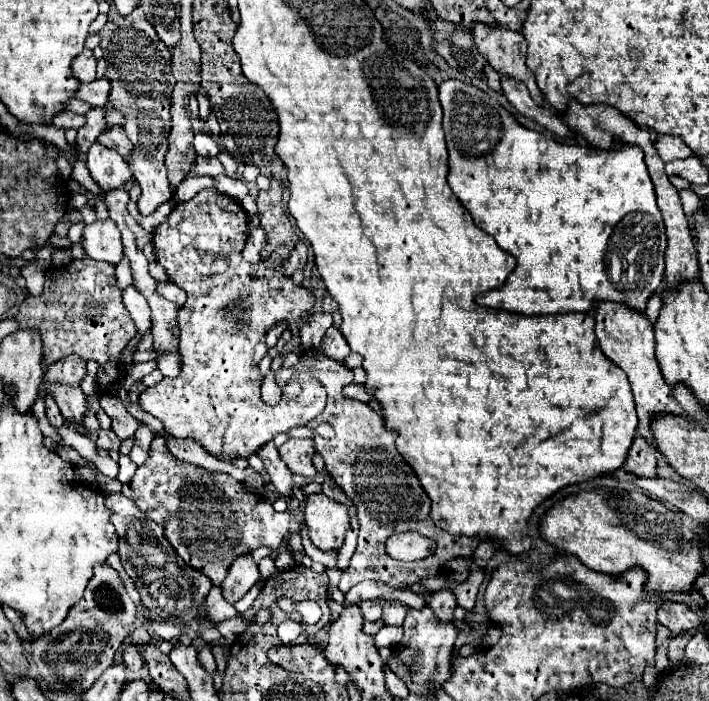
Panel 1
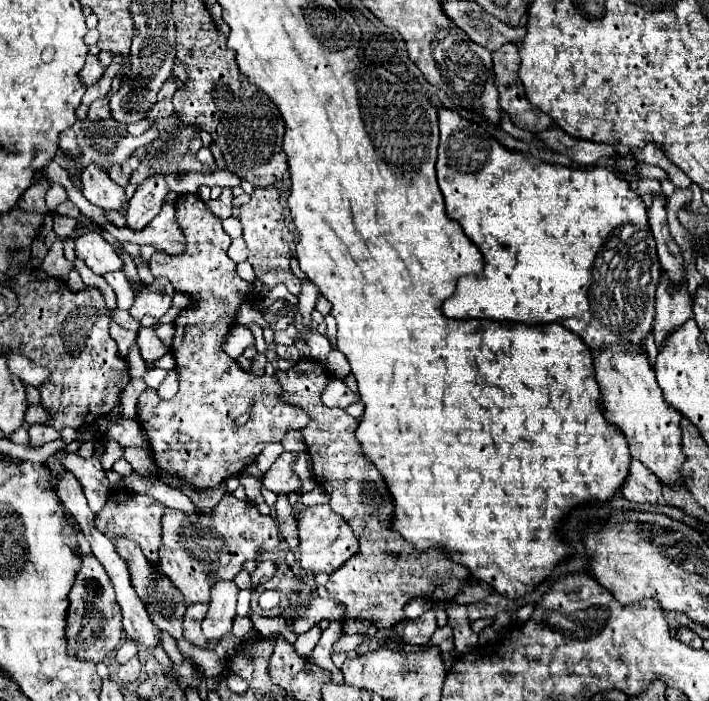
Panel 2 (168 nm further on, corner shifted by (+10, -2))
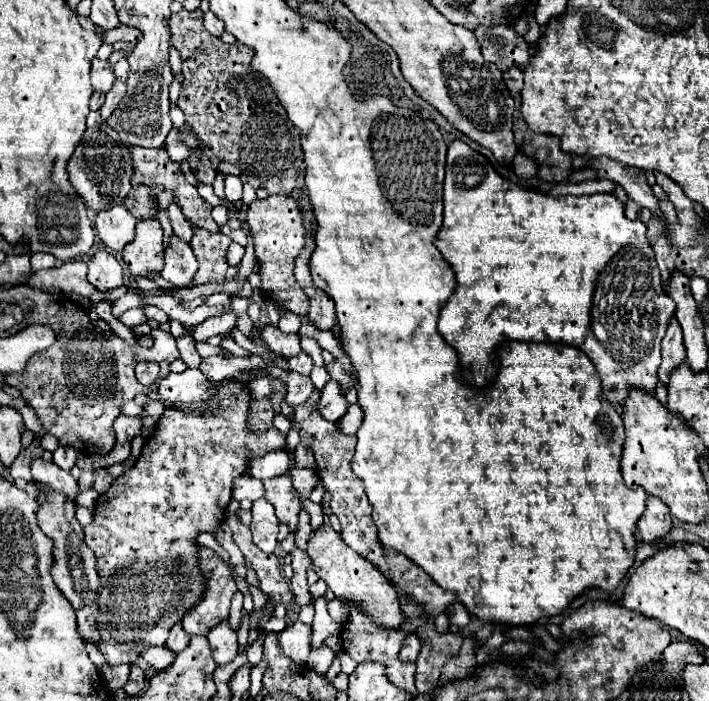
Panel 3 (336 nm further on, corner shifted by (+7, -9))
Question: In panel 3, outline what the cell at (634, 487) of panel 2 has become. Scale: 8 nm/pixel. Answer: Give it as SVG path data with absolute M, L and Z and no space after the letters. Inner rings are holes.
M655 496L647 498L647 510L639 520L639 534L645 544L651 544L659 538L665 538L673 528L673 520L669 508Z

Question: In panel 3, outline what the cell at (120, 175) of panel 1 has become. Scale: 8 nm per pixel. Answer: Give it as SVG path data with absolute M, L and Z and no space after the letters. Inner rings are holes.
M115 204L113 208L103 210L103 212L97 214L95 228L97 228L99 240L101 240L107 248L119 252L119 250L123 250L129 242L133 242L135 224L137 224L137 220L129 214L129 210L123 208L121 204Z

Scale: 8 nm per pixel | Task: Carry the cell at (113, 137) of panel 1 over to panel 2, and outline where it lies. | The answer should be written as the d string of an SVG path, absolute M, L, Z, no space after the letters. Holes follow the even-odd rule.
M132 155L132 157L126 159L122 165L112 165L112 167L110 167L110 177L112 177L118 185L126 187L126 185L128 185L128 177L130 177L130 173L138 167L138 163L140 163L138 155Z

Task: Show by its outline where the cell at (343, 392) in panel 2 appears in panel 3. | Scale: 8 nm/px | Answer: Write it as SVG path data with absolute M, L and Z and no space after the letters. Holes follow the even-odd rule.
M329 380L323 388L321 400L319 400L319 412L329 422L337 422L347 412L345 396L341 394L339 384L335 380Z

